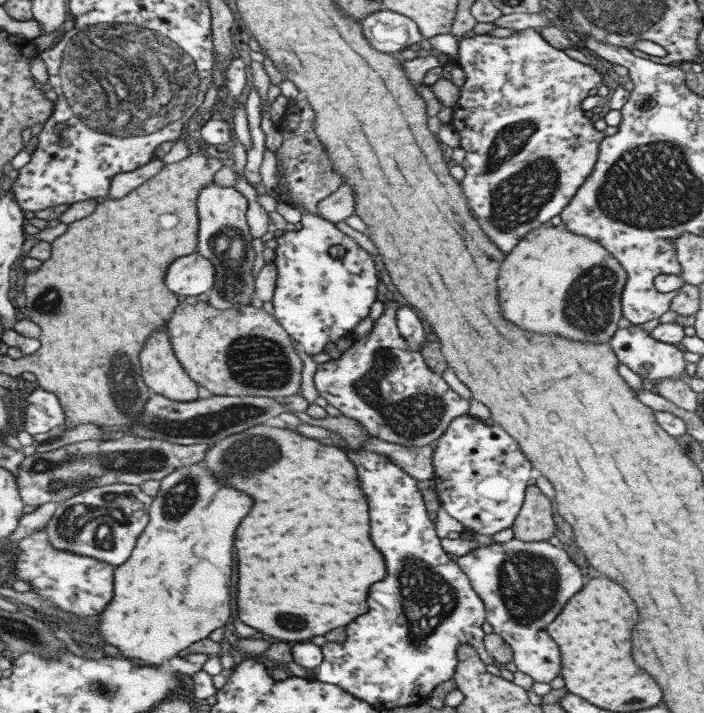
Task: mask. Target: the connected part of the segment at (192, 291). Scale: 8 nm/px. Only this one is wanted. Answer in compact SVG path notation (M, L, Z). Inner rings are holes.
M195 251L191 256L179 258L171 266L171 272L167 272L167 288L177 295L197 296L211 290L216 283L215 278L213 264Z

